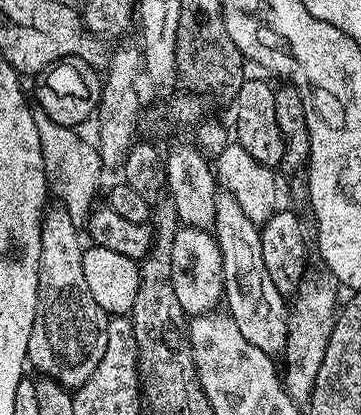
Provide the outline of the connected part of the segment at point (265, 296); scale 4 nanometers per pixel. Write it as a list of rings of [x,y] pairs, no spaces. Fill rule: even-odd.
[[[227,193],[216,196],[216,225],[214,228],[216,243],[222,253],[222,273],[224,274],[224,297],[227,314],[238,325],[242,337],[250,345],[258,345],[262,353],[276,357],[283,352],[288,340],[289,304],[285,296],[270,281],[266,273],[266,261],[262,257],[260,227],[238,206],[238,201]],[[228,303],[228,307],[227,307]]]

